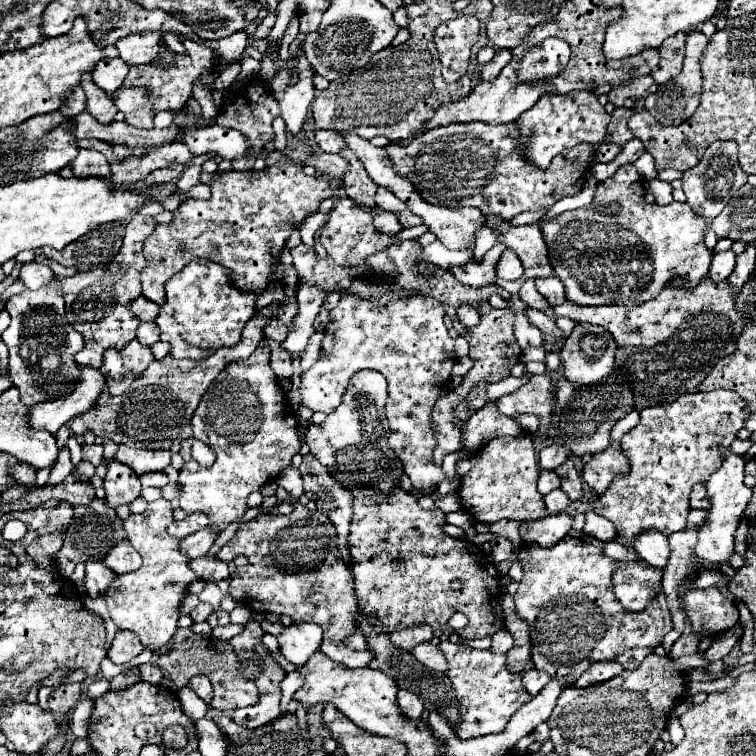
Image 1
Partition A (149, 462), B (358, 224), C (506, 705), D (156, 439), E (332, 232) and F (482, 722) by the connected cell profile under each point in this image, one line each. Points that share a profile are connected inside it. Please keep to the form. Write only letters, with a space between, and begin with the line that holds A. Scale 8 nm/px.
A
B E
C F
D

